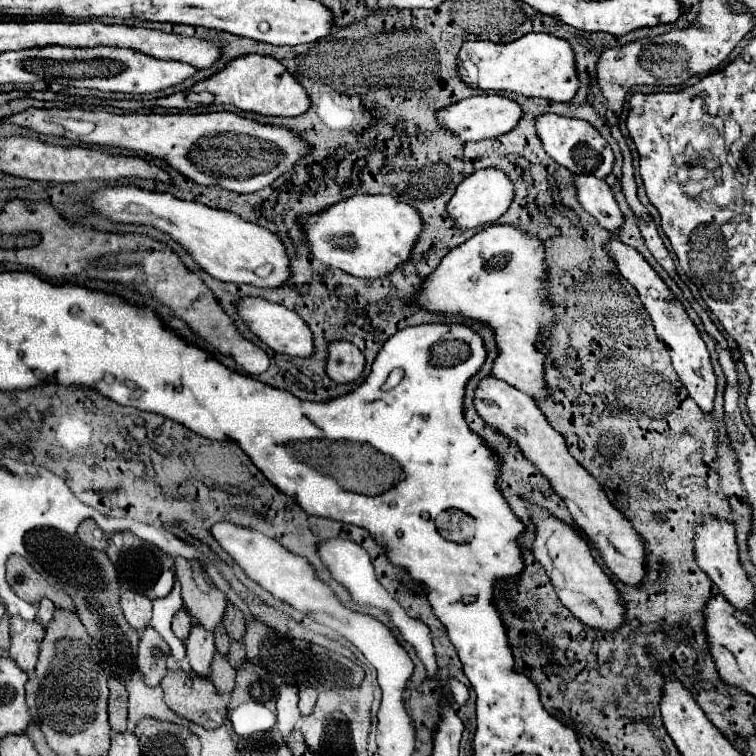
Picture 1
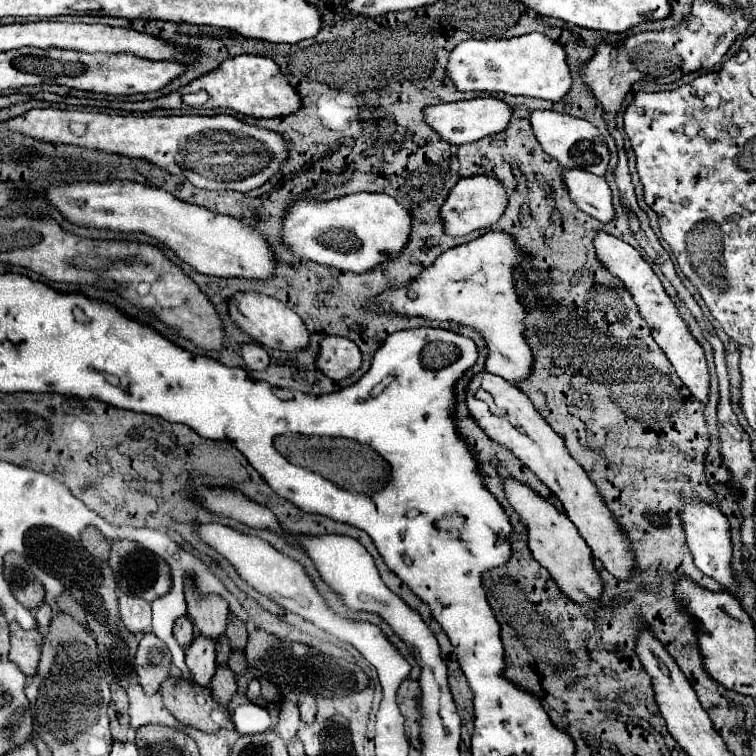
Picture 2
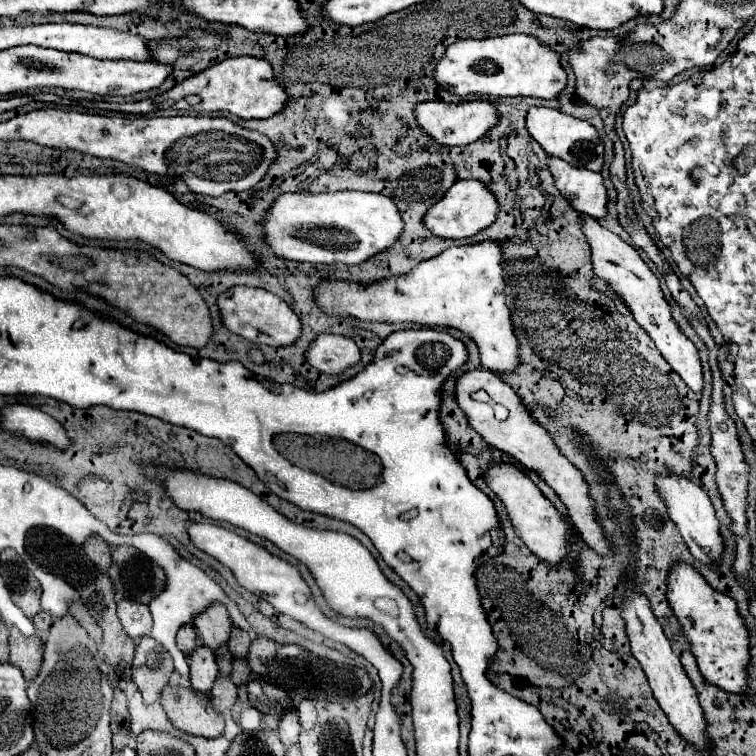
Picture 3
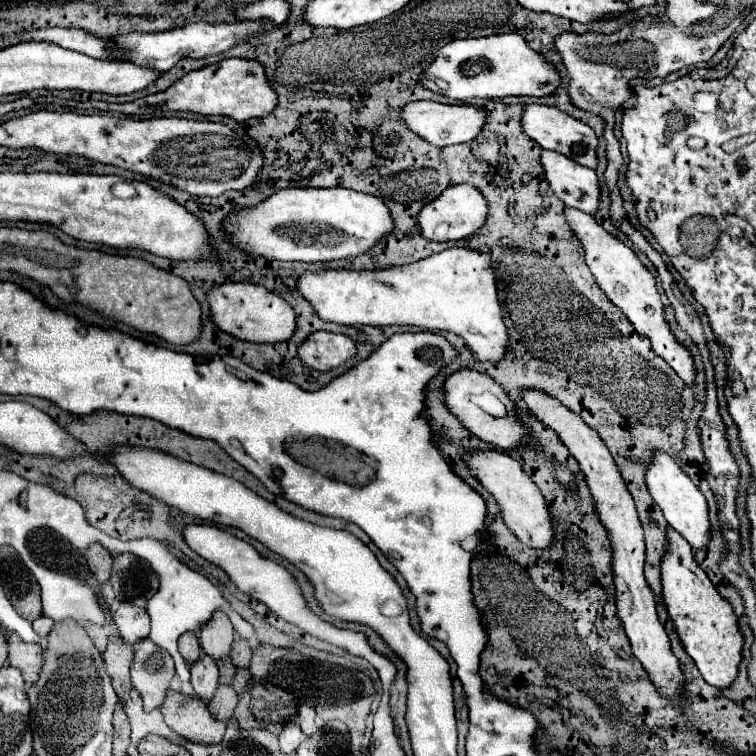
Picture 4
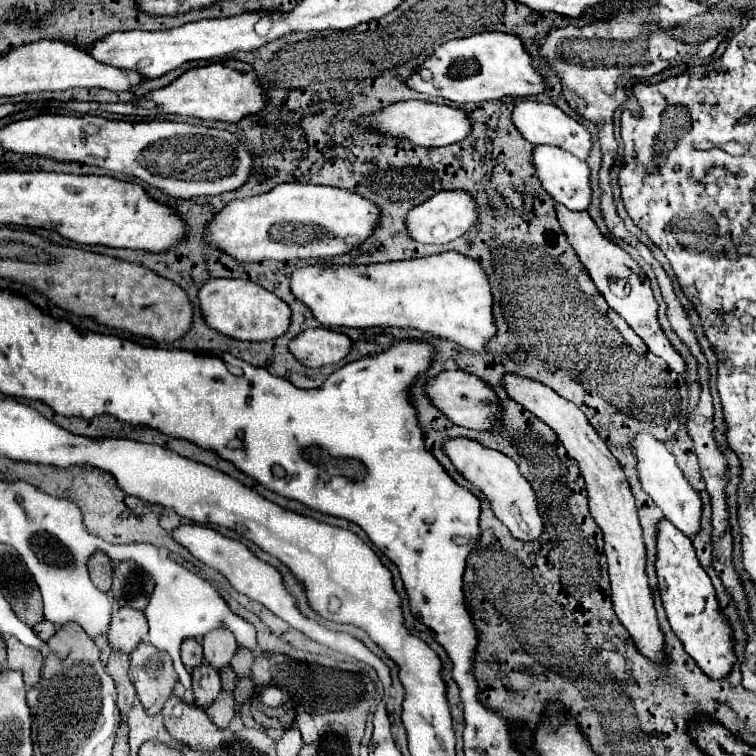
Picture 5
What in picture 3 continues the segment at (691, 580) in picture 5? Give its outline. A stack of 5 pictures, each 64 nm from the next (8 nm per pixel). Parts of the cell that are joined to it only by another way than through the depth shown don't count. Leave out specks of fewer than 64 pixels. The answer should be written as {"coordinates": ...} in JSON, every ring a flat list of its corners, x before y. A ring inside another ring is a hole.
{"coordinates":[[676,564,668,576,668,602,676,612,684,632,692,644,692,654,706,680,724,688,726,692,742,694,748,690,748,664,750,664,750,634,738,614,734,598,714,590,696,568]]}

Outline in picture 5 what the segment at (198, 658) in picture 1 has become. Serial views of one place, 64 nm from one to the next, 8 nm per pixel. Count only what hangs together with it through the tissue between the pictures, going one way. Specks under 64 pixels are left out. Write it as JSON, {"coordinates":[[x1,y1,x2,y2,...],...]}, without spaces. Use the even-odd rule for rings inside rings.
{"coordinates":[[206,660,192,670,192,690,196,696,196,704,206,708,208,704,212,704,212,700,216,700,218,692,220,692,220,674,216,668,212,668]]}

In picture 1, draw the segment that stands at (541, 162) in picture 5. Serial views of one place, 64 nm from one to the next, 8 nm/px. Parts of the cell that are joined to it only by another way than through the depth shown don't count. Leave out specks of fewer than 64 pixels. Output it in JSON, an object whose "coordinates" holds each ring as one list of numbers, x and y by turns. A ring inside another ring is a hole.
{"coordinates":[[576,176,576,190,582,208,590,212,598,224,612,234,612,238,618,238,624,214,618,208,610,186,596,176]]}

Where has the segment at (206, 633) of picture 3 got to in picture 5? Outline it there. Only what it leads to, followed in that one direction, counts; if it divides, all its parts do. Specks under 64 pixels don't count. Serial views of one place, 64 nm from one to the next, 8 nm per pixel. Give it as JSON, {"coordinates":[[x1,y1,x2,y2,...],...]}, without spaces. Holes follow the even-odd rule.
{"coordinates":[[218,626,216,630,208,632,202,640,202,648,204,648,204,658,216,668,224,668,230,664,232,656,238,650,238,644,232,636,232,632,226,626]]}

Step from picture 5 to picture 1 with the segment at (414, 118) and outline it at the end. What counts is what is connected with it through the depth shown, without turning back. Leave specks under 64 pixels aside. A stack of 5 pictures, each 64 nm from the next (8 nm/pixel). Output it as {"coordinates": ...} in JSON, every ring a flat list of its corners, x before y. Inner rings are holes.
{"coordinates":[[480,94,480,96,460,100,448,108,442,108,442,112,438,114,438,120,444,124,444,128,452,130,464,142,470,142,470,140,498,138,502,134,508,134,512,128,518,126,522,116,524,116,524,110,516,100,510,100,500,94]]}

